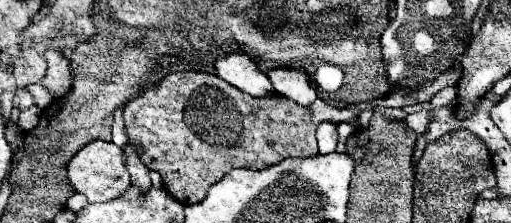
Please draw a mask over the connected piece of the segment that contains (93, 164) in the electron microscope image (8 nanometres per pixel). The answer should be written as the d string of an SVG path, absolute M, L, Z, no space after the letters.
M92 141L82 147L68 163L68 179L76 193L86 195L88 203L104 203L120 197L130 187L130 175L126 169L126 157L120 147L108 141Z

